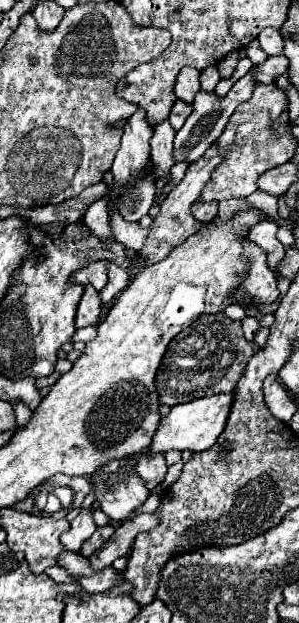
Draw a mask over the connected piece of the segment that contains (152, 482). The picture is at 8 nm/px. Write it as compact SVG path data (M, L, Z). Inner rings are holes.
M145 453L137 457L137 465L135 471L139 473L139 477L145 481L147 489L153 491L167 475L167 465L165 465L165 457L163 455L155 455L153 459L145 459Z

